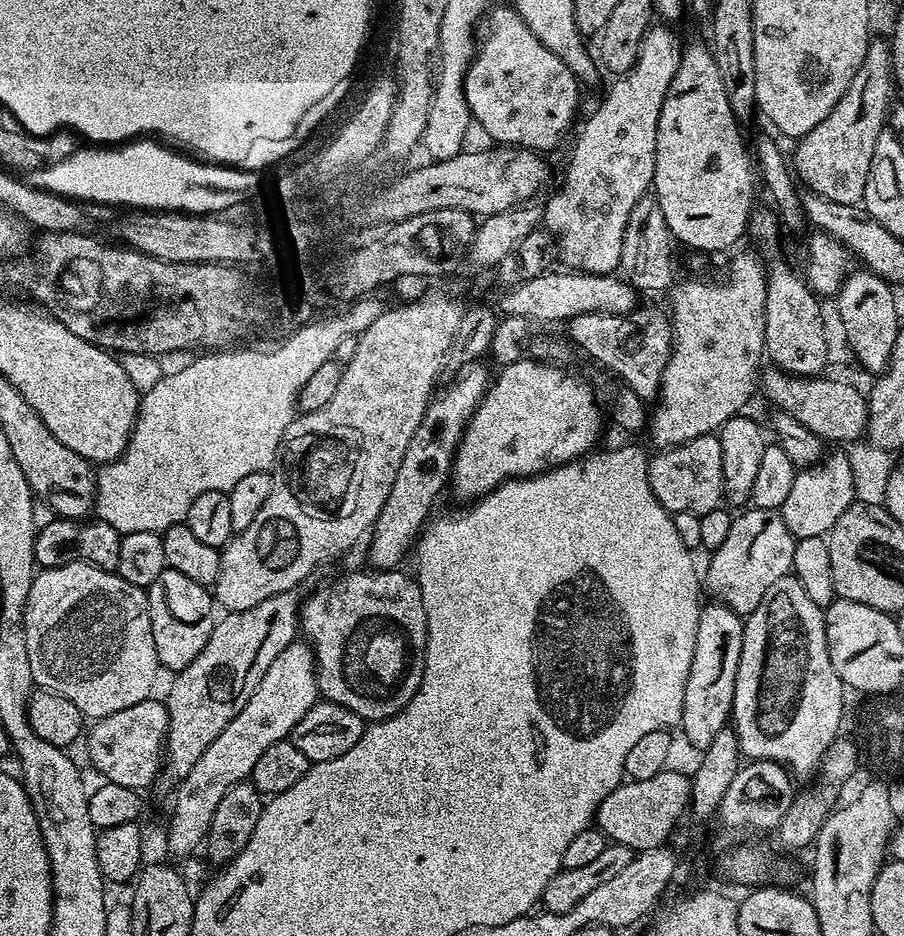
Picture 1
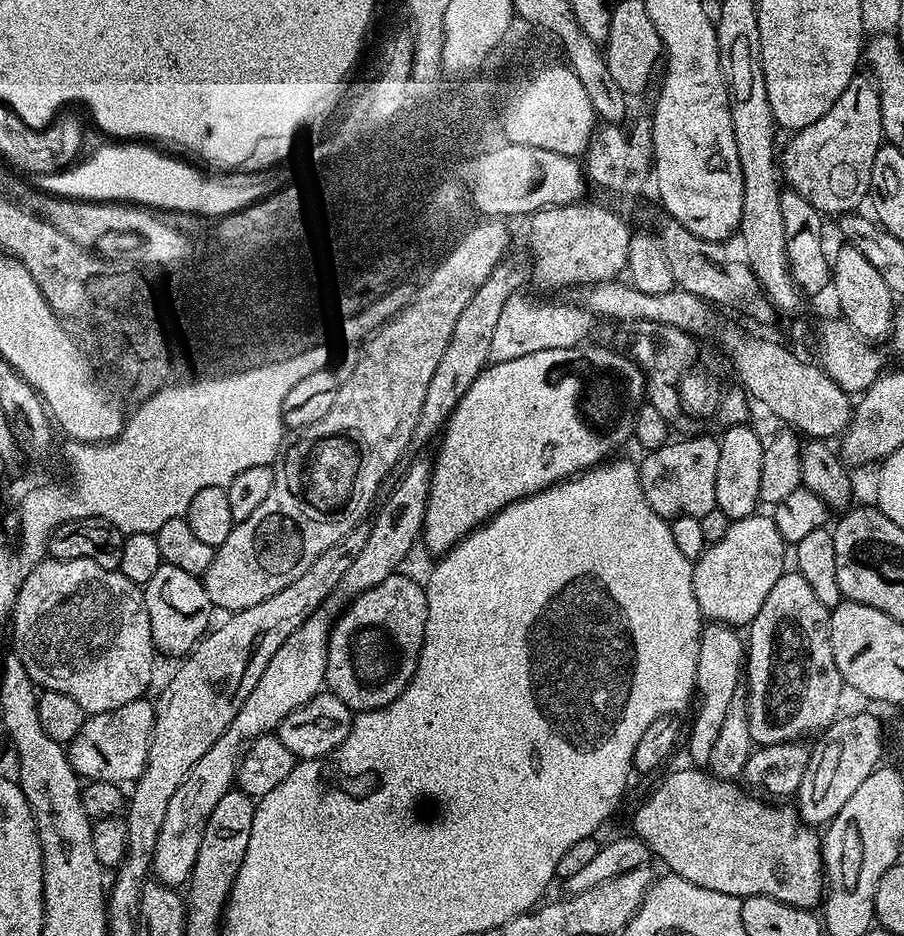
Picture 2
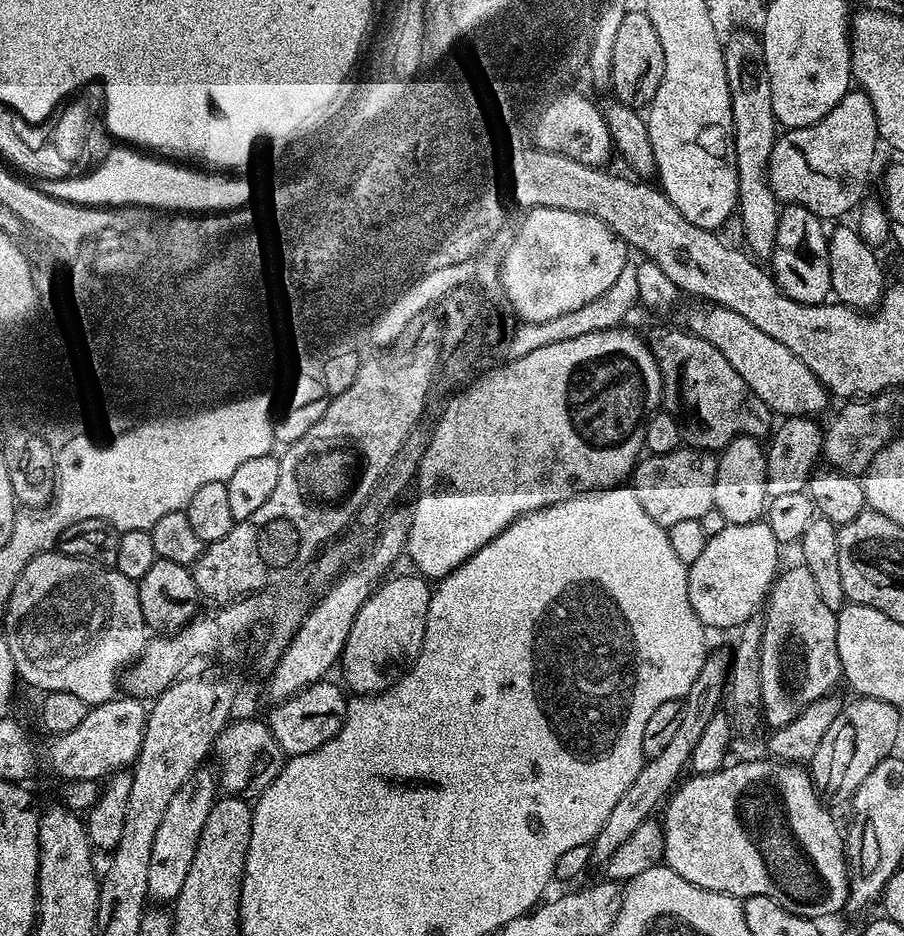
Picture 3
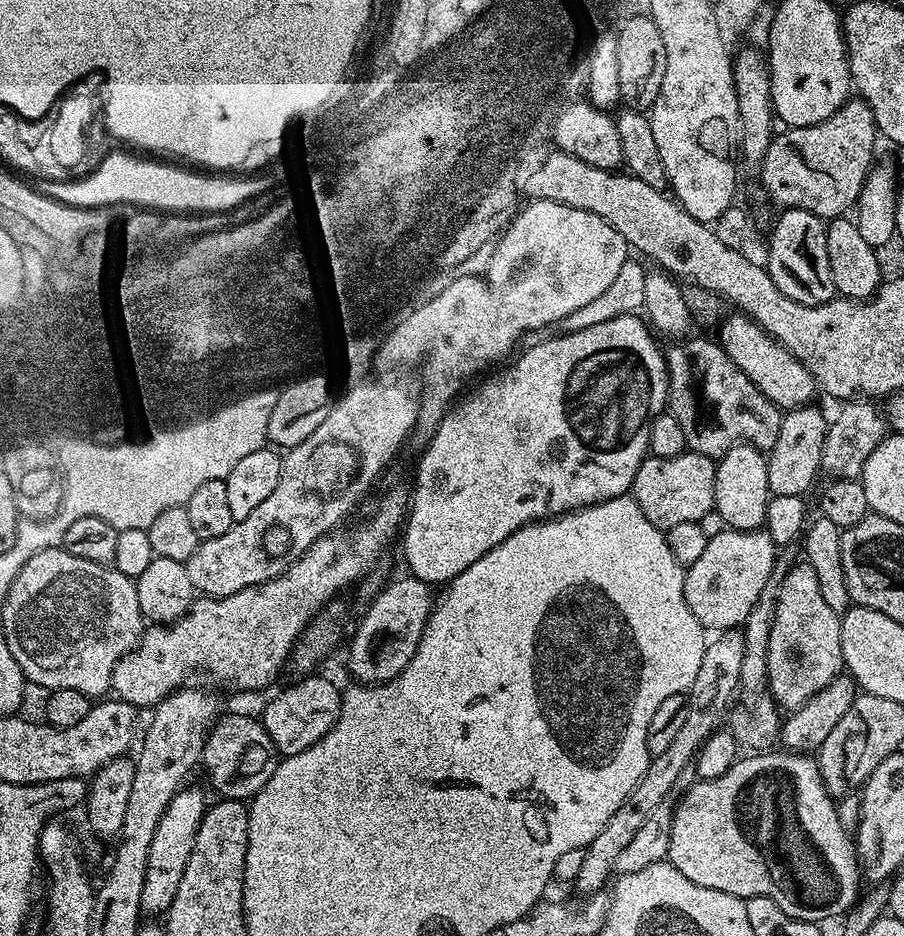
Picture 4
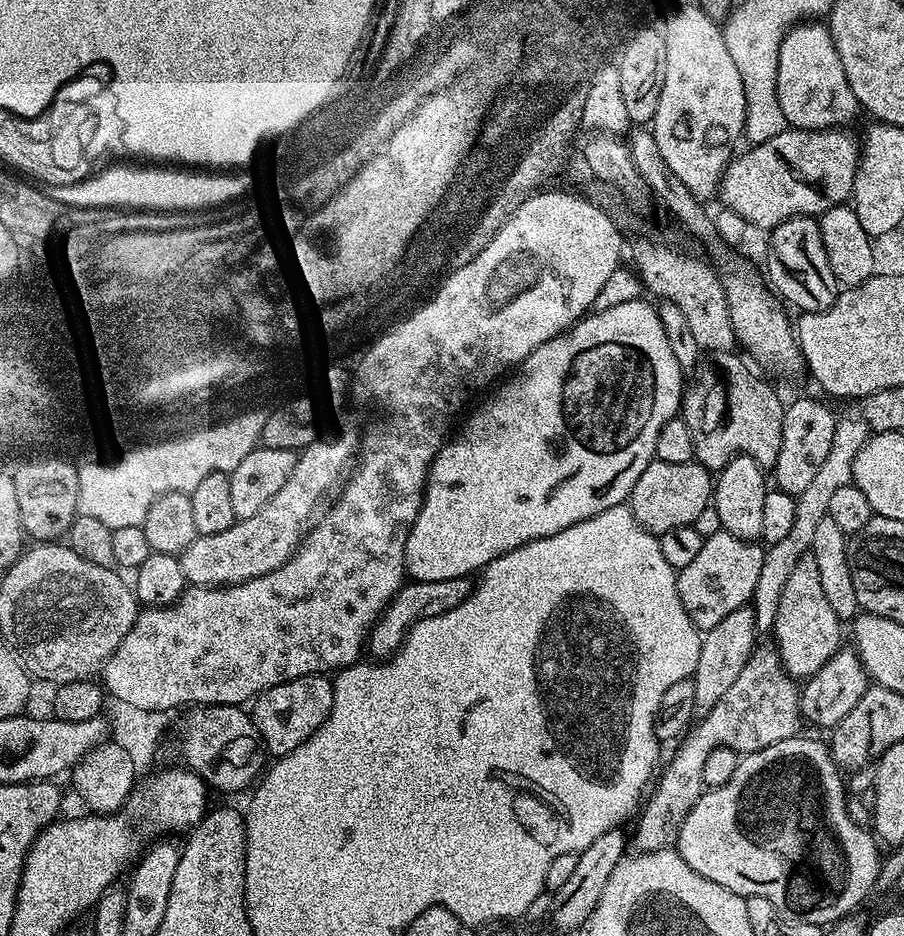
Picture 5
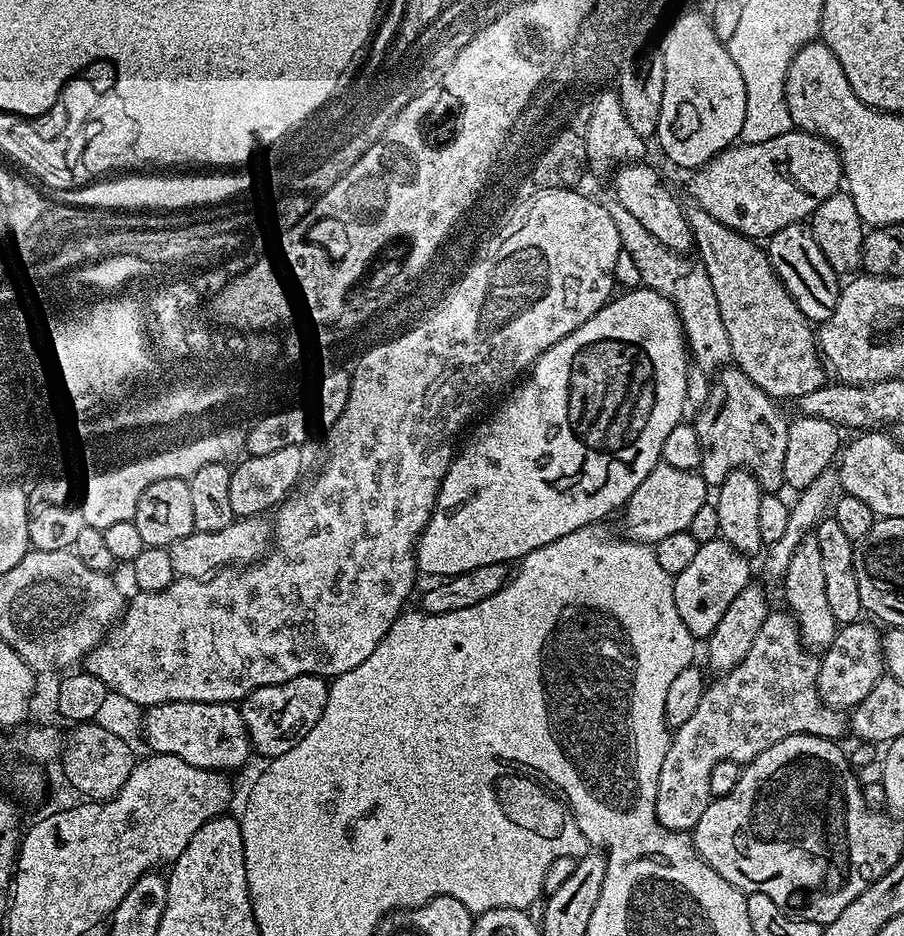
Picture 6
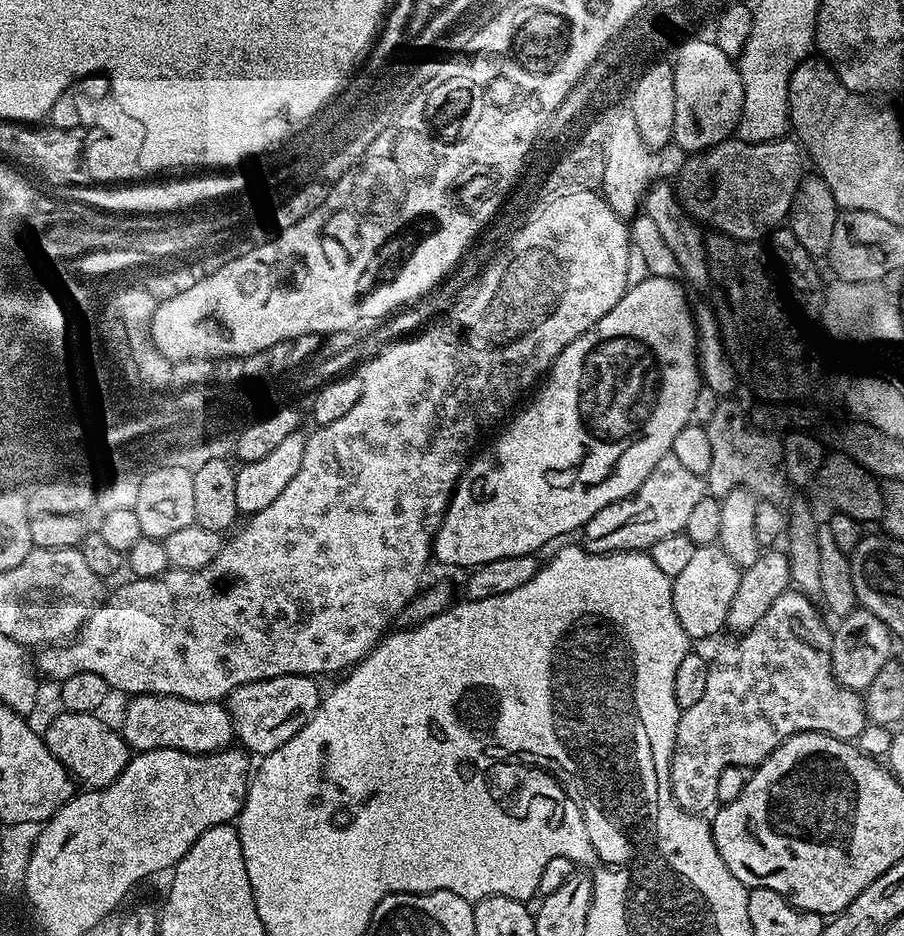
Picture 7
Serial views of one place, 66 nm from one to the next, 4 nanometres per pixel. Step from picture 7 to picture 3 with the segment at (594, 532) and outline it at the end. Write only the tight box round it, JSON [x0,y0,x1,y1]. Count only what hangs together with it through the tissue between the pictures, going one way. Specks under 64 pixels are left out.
[630,446,716,530]

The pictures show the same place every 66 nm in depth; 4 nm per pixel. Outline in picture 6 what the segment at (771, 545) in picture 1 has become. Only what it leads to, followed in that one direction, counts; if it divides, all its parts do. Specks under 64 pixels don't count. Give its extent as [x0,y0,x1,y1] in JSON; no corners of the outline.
[674,538,753,638]

